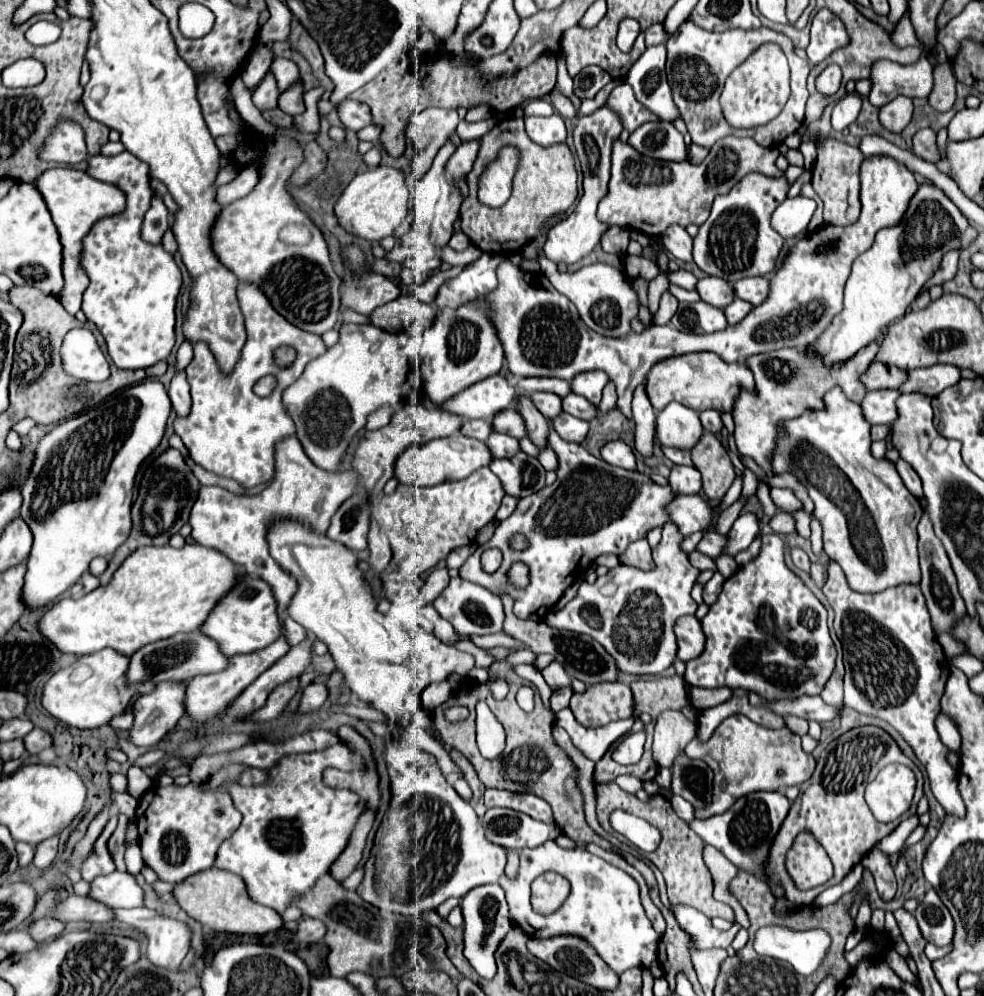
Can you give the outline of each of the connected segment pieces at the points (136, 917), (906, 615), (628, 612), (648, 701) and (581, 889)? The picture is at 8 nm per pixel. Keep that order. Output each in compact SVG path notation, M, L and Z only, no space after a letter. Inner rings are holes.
M132 908L132 910L114 910L116 920L132 924L148 938L148 960L156 966L178 970L184 956L190 950L192 928L186 922L166 918L156 910Z
M830 562L824 594L836 612L834 630L844 646L844 666L846 666L844 704L862 714L888 720L906 738L906 742L914 748L918 760L924 764L928 778L930 778L930 788L936 800L946 810L946 814L964 818L966 812L964 812L964 802L958 792L956 770L950 768L950 764L946 762L948 748L940 742L940 736L934 728L934 718L940 712L940 698L944 694L944 686L948 680L948 660L944 658L944 650L938 644L936 634L932 630L932 622L928 618L928 608L926 608L926 600L920 590L920 584L894 586L880 594L860 594L848 586L840 566L836 562Z
M668 522L668 526L662 530L660 544L654 548L656 570L640 570L618 564L594 584L584 580L576 598L572 598L572 602L568 602L562 610L548 614L546 624L552 628L564 628L592 636L616 660L620 672L662 674L676 660L676 620L680 616L694 614L698 608L690 596L690 590L696 584L700 570L694 568L688 560L688 554L680 550L682 540L684 536L674 522Z
M672 676L672 678L656 678L656 680L638 680L634 684L630 684L632 692L634 692L634 700L636 700L636 712L634 716L638 718L638 714L648 712L652 714L652 722L644 724L640 720L636 720L636 724L632 726L632 730L645 730L646 743L645 751L650 750L653 742L653 733L656 718L660 712L670 710L670 708L684 708L688 704L688 690L686 690L686 680L682 676Z
M548 840L536 848L524 848L520 852L518 878L508 880L506 876L502 876L500 886L506 892L512 918L530 938L578 934L586 938L596 948L600 958L618 974L622 974L632 966L648 968L650 962L656 960L656 948L660 936L654 932L652 922L644 912L636 880L624 870L586 852L584 848L564 850L554 840ZM544 872L562 874L572 886L572 892L564 902L564 906L550 916L540 916L530 906L530 884L536 876Z

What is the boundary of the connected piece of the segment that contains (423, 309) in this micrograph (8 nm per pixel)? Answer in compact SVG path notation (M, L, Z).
M406 294L374 310L370 314L370 320L374 326L388 330L388 332L408 330L414 324L420 330L426 330L436 320L436 314L438 310L432 304L424 304L416 296Z

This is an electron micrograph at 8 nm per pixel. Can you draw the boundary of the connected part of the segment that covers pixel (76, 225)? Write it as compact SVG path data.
M74 168L46 170L38 178L36 186L46 196L48 210L52 214L56 228L60 230L60 242L64 246L64 270L62 272L64 272L66 284L64 284L64 290L58 294L58 298L70 314L76 314L82 306L84 290L88 288L88 274L84 274L84 268L80 266L82 238L88 234L88 230L92 230L94 222L98 222L100 218L108 218L112 214L124 212L124 202L122 202L124 198L120 198L118 186L110 186L106 182L100 182L100 180L92 178L88 172L74 170Z

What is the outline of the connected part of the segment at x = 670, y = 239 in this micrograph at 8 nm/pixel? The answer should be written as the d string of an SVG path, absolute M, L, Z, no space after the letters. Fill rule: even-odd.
M670 226L662 234L664 248L682 262L692 262L692 236L682 226Z

